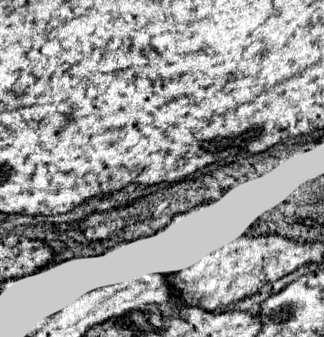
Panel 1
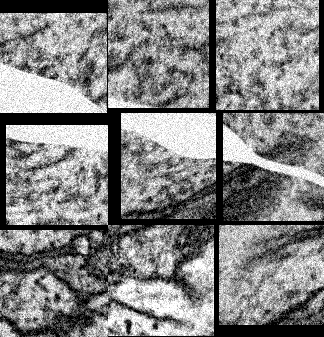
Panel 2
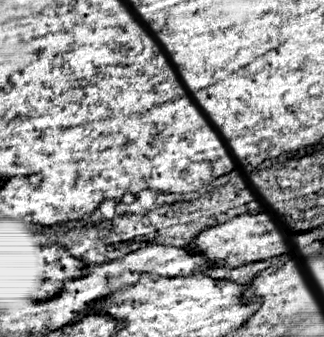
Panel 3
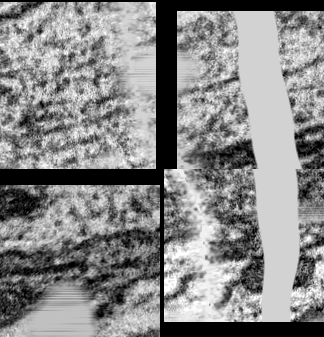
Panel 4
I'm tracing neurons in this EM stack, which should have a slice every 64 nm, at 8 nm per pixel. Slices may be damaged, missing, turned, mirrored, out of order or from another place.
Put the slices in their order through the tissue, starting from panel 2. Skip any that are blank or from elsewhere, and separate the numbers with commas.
2, 3, 1, 4

